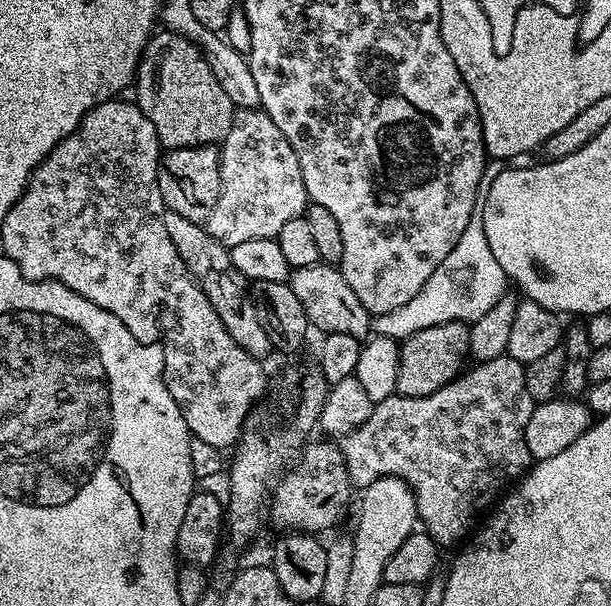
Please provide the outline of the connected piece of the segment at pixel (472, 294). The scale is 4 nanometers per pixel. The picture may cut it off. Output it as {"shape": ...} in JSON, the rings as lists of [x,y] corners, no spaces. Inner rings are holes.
{"shape":[[[476,213],[465,225],[465,231],[461,233],[457,245],[453,245],[453,253],[449,253],[449,257],[445,257],[445,261],[437,265],[433,277],[425,281],[421,293],[417,293],[413,301],[401,305],[401,309],[374,316],[374,334],[388,335],[393,340],[402,341],[433,325],[454,323],[458,319],[477,320],[489,313],[489,309],[493,309],[493,305],[505,294],[508,285],[509,280],[503,272],[503,264],[497,261],[497,257],[493,257],[493,249],[489,249],[482,214]]]}

